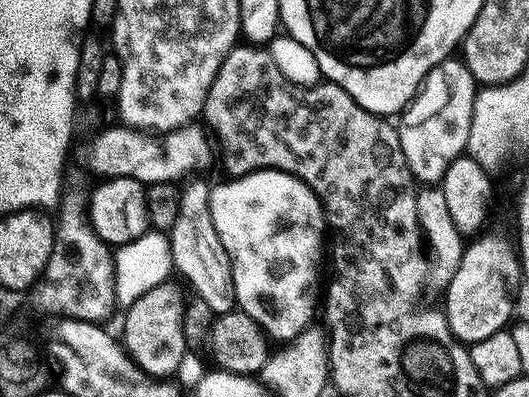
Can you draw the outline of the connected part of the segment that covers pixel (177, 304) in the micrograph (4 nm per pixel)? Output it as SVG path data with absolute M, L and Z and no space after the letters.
M174 282L154 286L147 294L137 298L125 308L127 317L123 320L121 343L140 368L150 376L167 378L179 368L183 355L189 352L183 333L183 292Z

